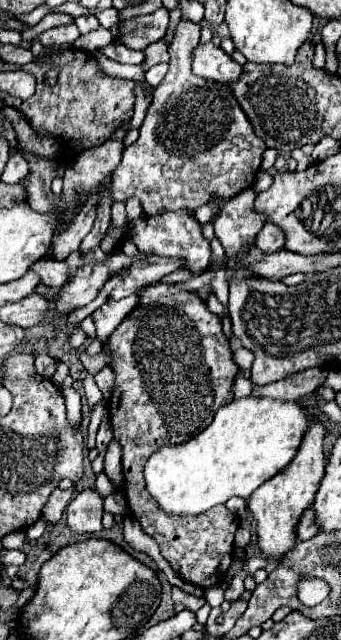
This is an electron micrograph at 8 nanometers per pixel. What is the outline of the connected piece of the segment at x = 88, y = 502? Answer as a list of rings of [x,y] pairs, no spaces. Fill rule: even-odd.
[[[95,489],[81,491],[65,509],[67,525],[75,533],[99,533],[103,529],[103,497]]]

